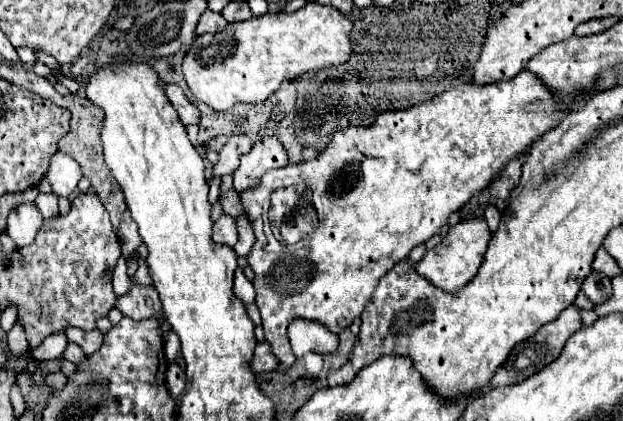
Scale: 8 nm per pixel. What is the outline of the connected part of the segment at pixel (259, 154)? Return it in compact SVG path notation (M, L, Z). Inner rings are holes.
M263 136L253 144L251 152L241 156L241 164L233 174L233 186L237 192L255 188L267 170L285 164L289 164L289 154L281 140L277 136Z

